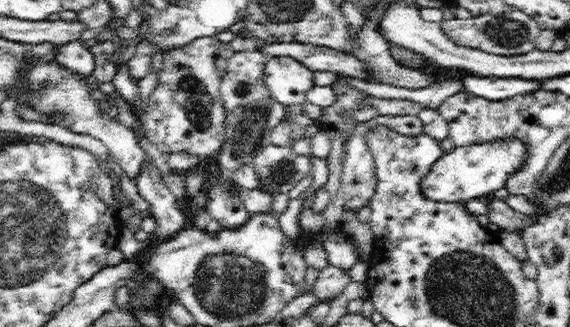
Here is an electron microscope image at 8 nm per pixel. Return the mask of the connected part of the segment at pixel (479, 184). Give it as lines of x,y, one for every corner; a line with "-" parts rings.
507,138
507,140
487,142
487,144
456,146
433,164
429,175
421,180
421,192
429,196
429,199
462,203
471,198
487,196
505,188
509,176
524,168
528,157
529,148
525,141
518,138

